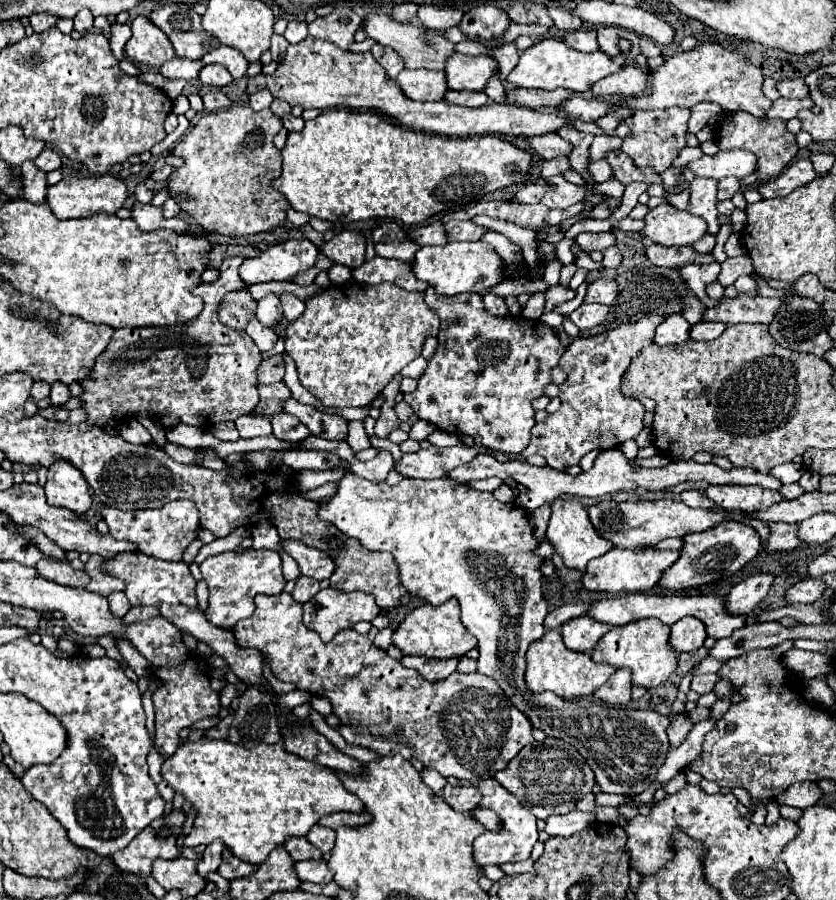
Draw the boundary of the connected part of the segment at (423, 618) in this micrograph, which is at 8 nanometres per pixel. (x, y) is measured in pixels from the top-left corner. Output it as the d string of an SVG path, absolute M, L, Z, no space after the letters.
M447 600L441 606L431 606L431 604L417 606L393 632L393 644L403 654L411 654L411 656L459 658L477 646L477 638L473 638L473 634L469 634L469 630L461 624L459 602Z

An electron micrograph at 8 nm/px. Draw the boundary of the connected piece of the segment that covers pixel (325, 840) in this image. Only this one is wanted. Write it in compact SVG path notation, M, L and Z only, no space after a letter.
M313 826L313 830L309 830L307 840L317 846L323 854L331 852L333 844L335 844L335 832L331 828L323 828L323 826Z

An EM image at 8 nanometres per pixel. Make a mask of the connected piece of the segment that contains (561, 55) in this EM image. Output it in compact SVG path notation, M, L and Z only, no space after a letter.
M545 38L537 44L533 44L531 48L527 48L525 52L521 52L517 66L509 72L509 76L505 80L517 88L541 88L541 90L567 88L573 92L585 92L597 80L601 80L617 70L619 70L619 66L613 64L611 58L607 54L603 54L601 50L585 54L585 52L565 46L563 40Z

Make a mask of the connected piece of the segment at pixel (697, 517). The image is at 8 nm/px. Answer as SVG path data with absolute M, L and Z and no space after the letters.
M627 500L627 502L599 502L587 508L591 524L595 526L597 534L607 538L617 548L651 548L663 538L671 536L685 536L691 532L707 530L725 520L725 512L709 512L709 510L695 510L685 506L683 502L675 500Z

